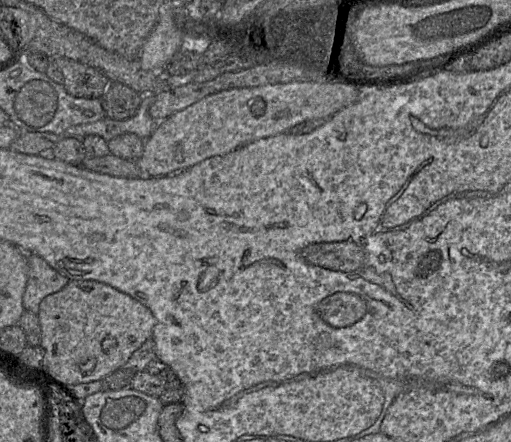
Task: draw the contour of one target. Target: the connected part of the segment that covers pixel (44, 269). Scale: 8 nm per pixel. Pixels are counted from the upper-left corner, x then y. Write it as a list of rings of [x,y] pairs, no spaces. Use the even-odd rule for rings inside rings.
[[[27,254],[27,259],[29,271],[23,305],[25,310],[37,314],[42,299],[60,291],[70,279],[60,274],[37,255]]]

